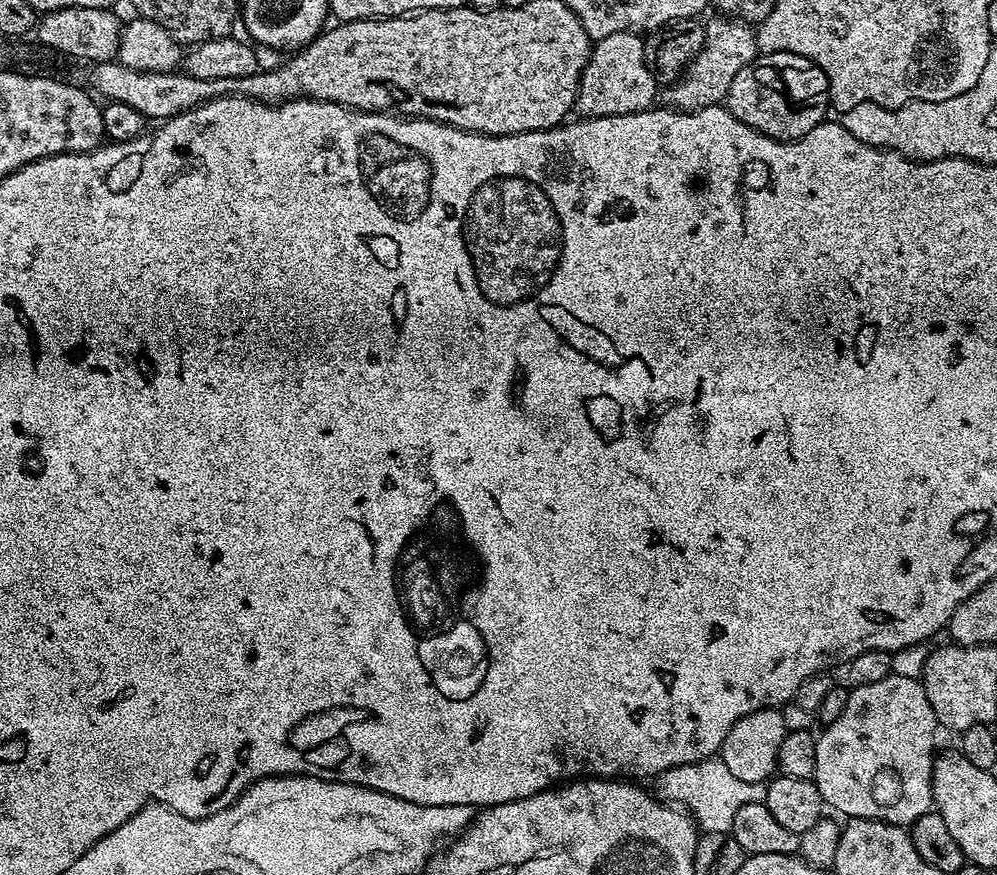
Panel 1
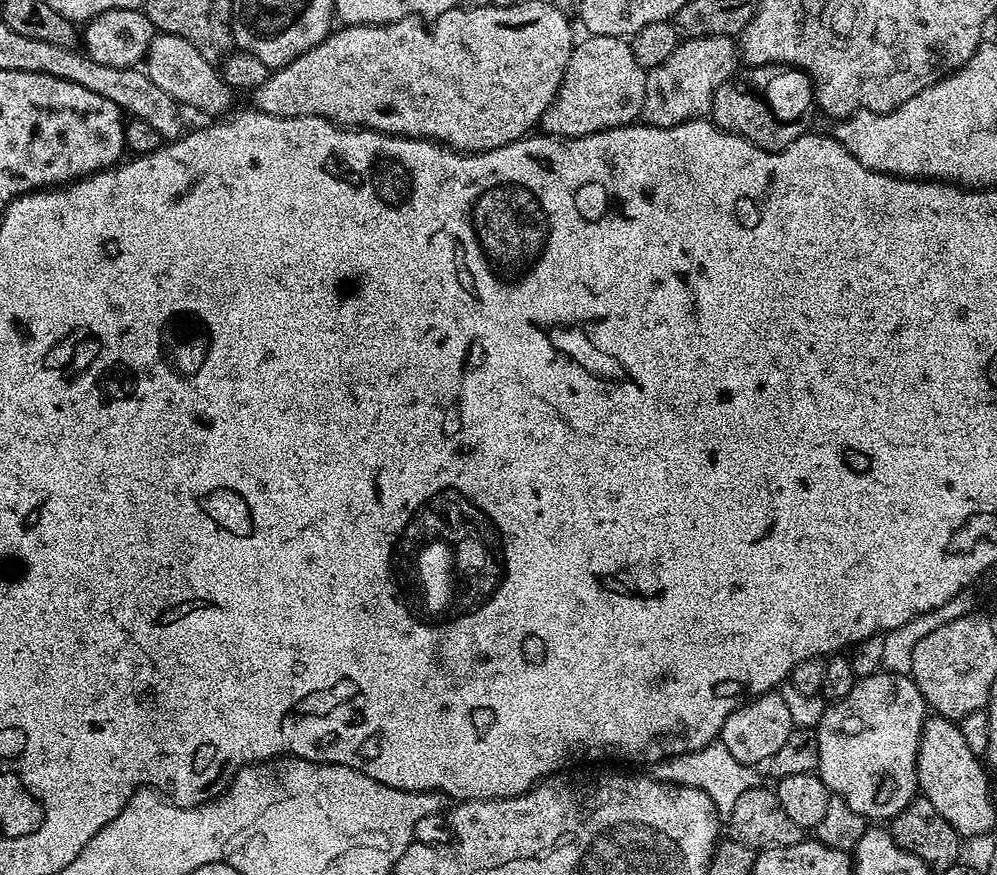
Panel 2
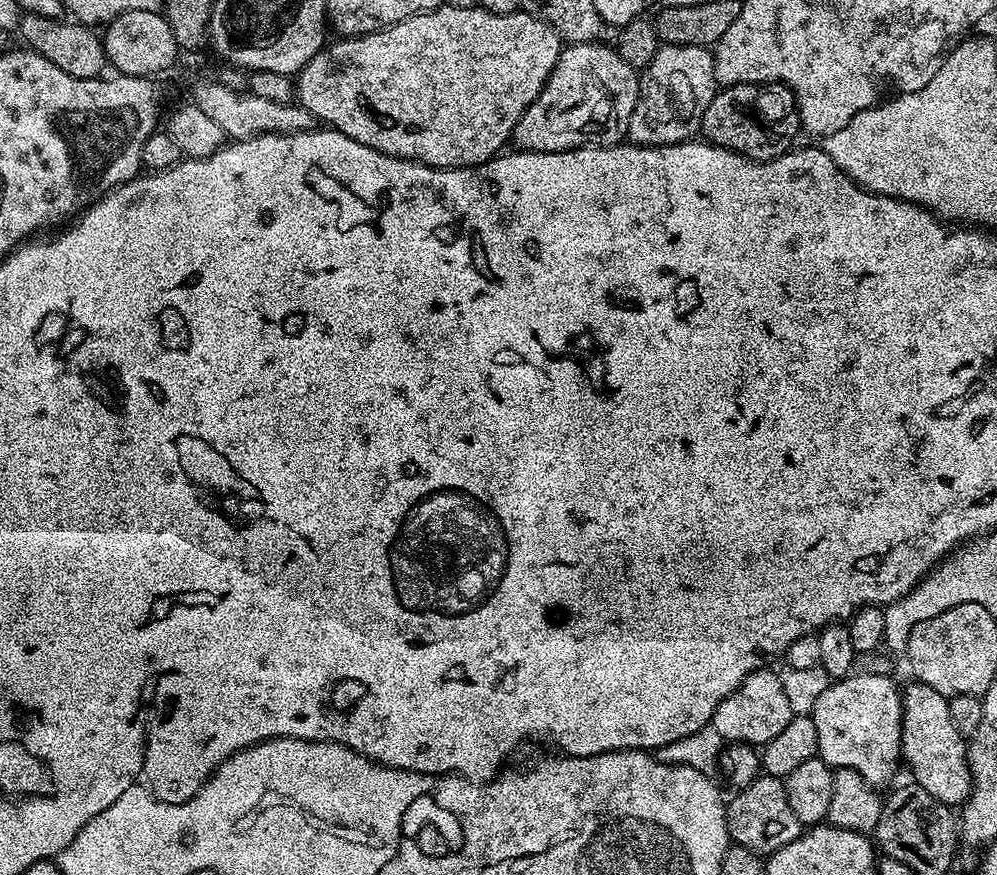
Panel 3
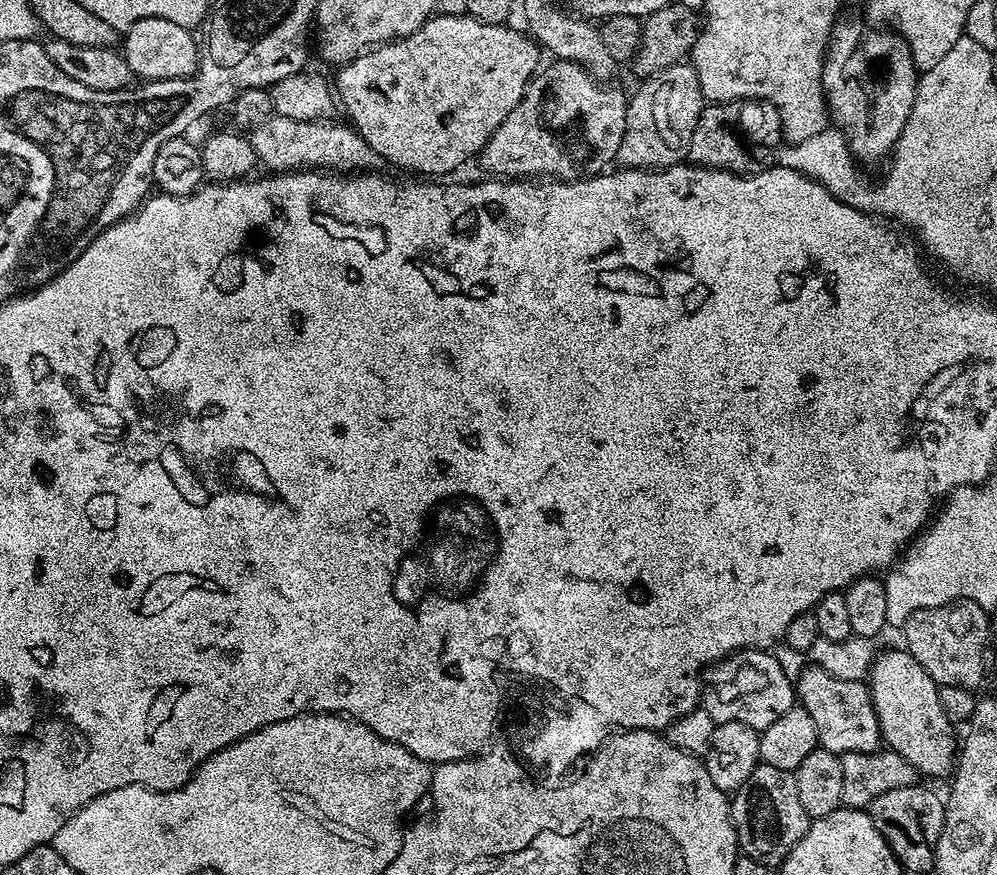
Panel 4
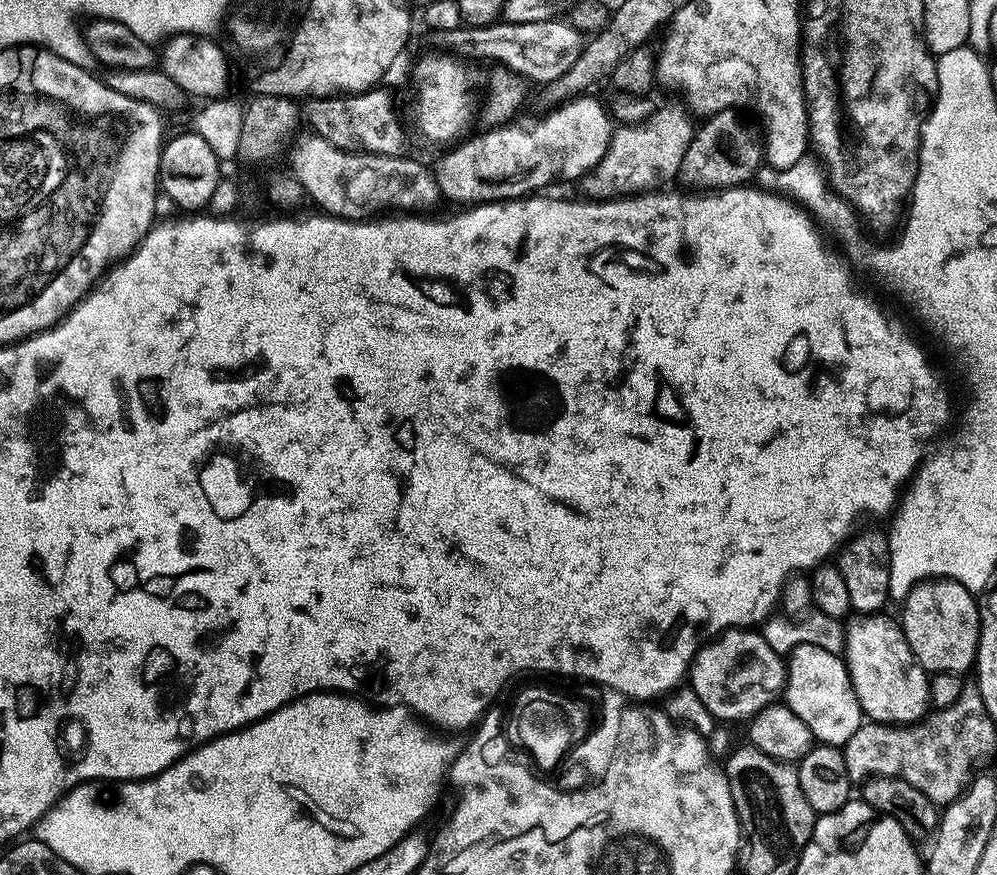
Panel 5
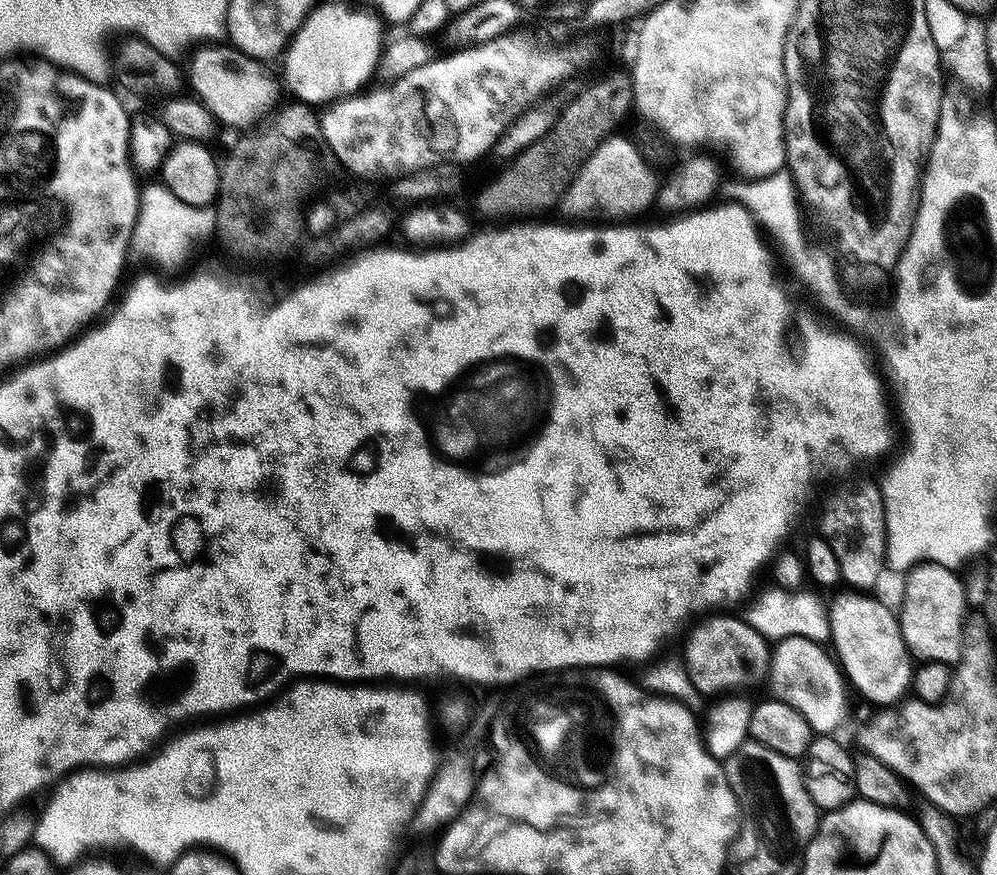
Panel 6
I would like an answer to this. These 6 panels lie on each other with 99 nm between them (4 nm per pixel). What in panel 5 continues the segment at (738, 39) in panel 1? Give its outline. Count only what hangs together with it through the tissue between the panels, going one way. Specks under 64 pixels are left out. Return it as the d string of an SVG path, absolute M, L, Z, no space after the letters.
M683 103L680 104L664 104L661 108L659 105L639 124L617 127L602 162L598 162L598 166L591 168L582 178L583 195L593 199L612 200L671 185L668 183L680 175L682 157L690 146L694 131L689 109Z

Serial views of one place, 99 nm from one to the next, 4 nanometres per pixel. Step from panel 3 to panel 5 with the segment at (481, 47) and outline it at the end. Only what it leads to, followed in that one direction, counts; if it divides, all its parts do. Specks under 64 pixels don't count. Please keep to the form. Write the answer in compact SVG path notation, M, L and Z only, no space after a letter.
M440 50L430 52L412 68L412 84L416 87L416 105L412 112L416 115L417 130L430 143L448 146L469 131L467 128L476 116L476 76L461 57Z

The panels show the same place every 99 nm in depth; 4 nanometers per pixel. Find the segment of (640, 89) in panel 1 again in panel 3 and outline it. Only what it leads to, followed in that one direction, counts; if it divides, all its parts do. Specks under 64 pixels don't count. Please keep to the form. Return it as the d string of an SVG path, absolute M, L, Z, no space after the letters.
M593 42L590 44L570 44L561 47L560 61L554 66L554 70L550 74L550 78L545 82L544 89L538 94L538 98L534 98L534 102L530 102L530 106L522 114L522 118L518 118L518 126L514 126L512 131L512 140L517 149L525 152L565 152L566 150L574 150L575 148L605 148L611 144L619 144L627 137L628 127L630 126L630 114L634 114L634 106L640 97L640 77L637 69L631 66L618 55L615 47L604 45L604 42Z

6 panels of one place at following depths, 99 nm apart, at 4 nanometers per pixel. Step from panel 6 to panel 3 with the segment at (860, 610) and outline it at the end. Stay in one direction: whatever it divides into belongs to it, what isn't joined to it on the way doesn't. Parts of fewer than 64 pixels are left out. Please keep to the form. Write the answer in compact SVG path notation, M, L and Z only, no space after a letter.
M912 682L902 692L904 713L902 714L902 738L900 754L903 763L908 763L912 771L911 779L930 798L949 806L963 805L972 789L972 779L968 769L968 746L966 738L958 734L954 721L950 718L949 697L930 690L930 686Z

